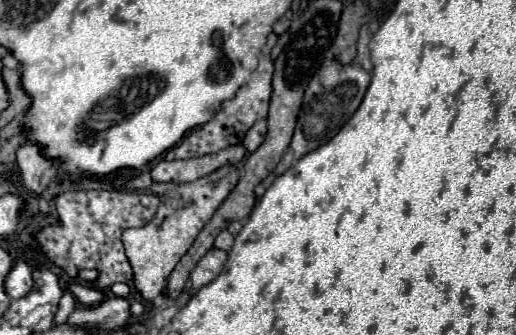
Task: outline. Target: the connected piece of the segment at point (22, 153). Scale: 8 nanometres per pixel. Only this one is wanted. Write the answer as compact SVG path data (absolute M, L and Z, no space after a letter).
M27 142L17 148L17 166L21 170L23 184L35 194L41 194L47 184L61 172L61 162L47 158L41 152L41 146L35 142Z

